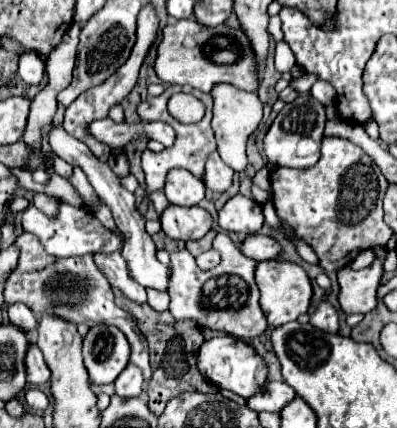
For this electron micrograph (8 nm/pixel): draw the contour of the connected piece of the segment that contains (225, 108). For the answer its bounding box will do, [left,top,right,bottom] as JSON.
[212,84,262,172]

